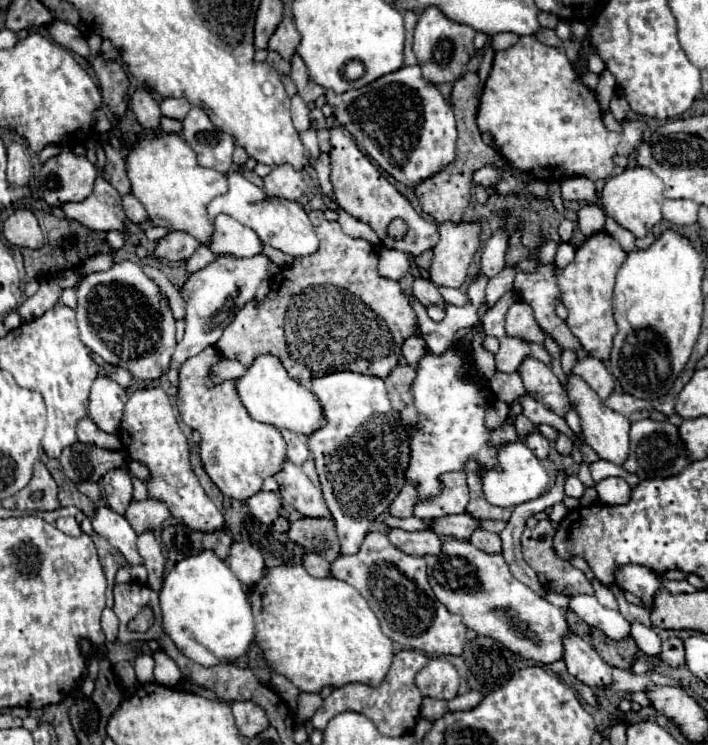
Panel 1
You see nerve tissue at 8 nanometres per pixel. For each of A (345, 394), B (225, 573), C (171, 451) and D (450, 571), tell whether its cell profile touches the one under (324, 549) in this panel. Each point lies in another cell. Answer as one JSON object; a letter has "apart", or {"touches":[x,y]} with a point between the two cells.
{"A":{"touches":[337,533]},"B":"apart","C":"apart","D":"apart"}

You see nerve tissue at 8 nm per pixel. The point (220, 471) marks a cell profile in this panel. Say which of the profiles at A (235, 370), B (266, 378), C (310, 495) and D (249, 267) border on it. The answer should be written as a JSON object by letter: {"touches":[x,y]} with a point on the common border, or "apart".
{"A":{"touches":[223,380]},"B":{"touches":[248,412]},"C":{"touches":[281,468]},"D":{"touches":[189,358]}}

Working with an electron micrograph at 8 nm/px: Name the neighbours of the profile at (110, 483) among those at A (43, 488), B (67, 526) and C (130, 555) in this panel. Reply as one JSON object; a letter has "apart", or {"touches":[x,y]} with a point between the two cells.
{"A":"apart","B":"apart","C":{"touches":[115,510]}}

